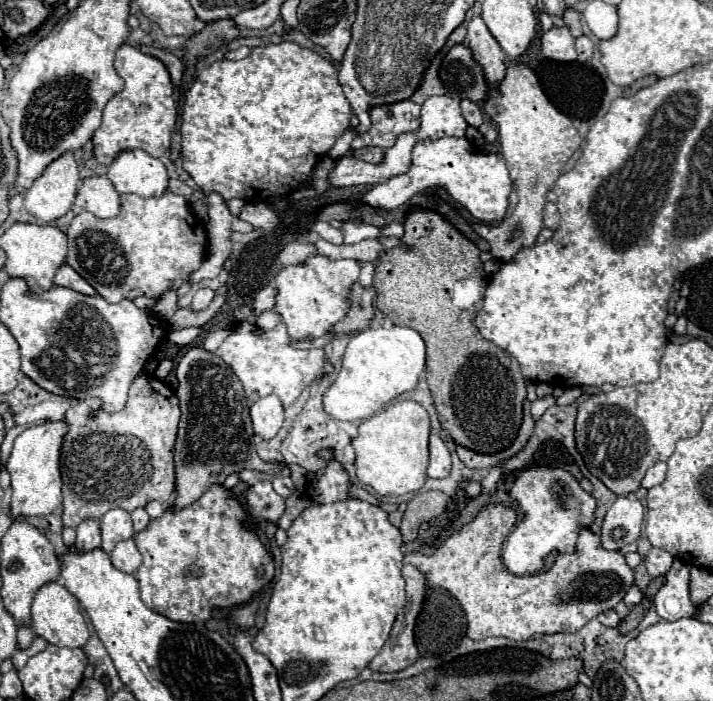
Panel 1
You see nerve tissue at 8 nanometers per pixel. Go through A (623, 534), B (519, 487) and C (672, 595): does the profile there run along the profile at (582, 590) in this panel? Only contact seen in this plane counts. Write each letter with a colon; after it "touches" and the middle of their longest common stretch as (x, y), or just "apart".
A: touches (606, 548)
B: touches (502, 551)
C: apart

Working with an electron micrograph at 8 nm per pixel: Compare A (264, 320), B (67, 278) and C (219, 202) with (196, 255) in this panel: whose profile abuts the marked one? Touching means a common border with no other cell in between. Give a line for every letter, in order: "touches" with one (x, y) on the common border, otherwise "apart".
A: apart
B: touches (82, 277)
C: touches (205, 255)

